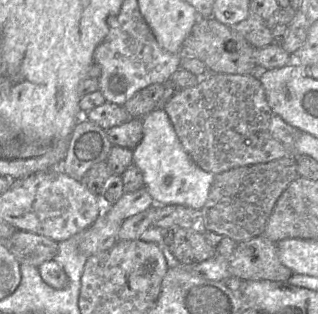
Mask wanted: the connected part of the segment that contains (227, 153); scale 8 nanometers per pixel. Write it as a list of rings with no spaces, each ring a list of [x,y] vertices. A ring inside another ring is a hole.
[[[211,71],[198,76],[196,86],[176,92],[164,107],[184,150],[198,167],[217,175],[237,167],[297,156],[295,142],[302,132],[272,111],[259,79]]]

